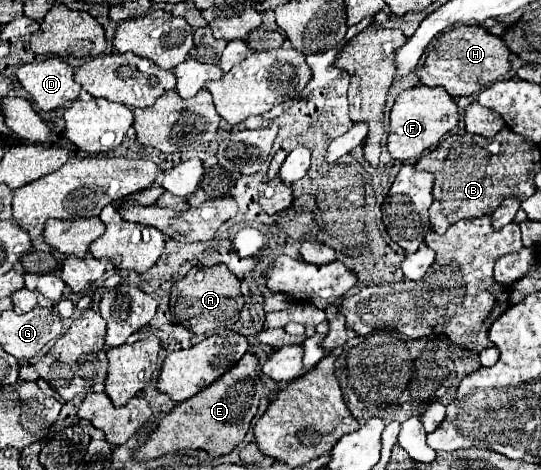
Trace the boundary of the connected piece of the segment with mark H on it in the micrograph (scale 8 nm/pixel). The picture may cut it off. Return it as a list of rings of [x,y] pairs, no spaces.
[[[456,27],[444,31],[436,37],[430,47],[422,67],[416,69],[416,75],[426,87],[442,87],[450,97],[472,95],[476,91],[486,89],[490,83],[498,81],[510,71],[510,51],[504,41],[496,35],[490,35],[482,27]]]

